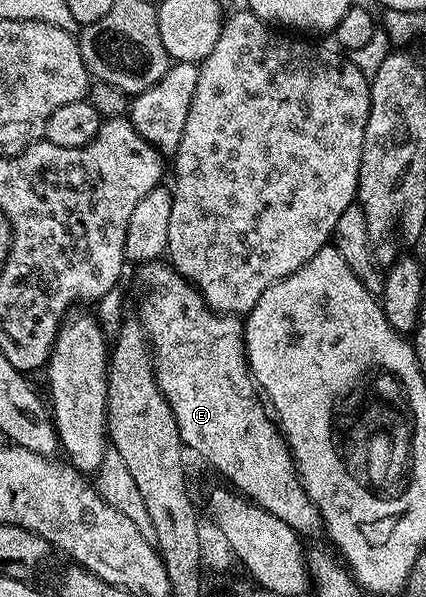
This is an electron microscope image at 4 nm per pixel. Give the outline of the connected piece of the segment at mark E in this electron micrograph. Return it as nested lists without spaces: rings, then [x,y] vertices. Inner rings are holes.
[[[155,260],[145,262],[139,267],[139,270],[140,282],[144,285],[144,315],[142,315],[144,331],[148,334],[148,340],[152,344],[152,357],[156,364],[158,388],[162,388],[162,396],[166,396],[166,400],[170,404],[170,412],[174,412],[174,420],[178,424],[181,442],[184,443],[191,453],[193,450],[194,453],[201,454],[210,465],[216,466],[217,472],[225,478],[221,478],[225,483],[231,484],[245,498],[252,499],[266,512],[278,516],[278,520],[290,524],[290,528],[296,531],[297,534],[308,539],[314,537],[318,532],[321,533],[324,530],[324,521],[320,518],[318,508],[312,503],[310,496],[304,490],[304,485],[300,482],[300,475],[296,472],[296,461],[292,459],[292,454],[288,450],[288,444],[285,442],[284,436],[280,433],[275,421],[270,417],[269,411],[266,409],[265,403],[257,391],[256,383],[252,380],[252,374],[248,371],[248,357],[244,351],[243,321],[235,314],[211,310],[204,302],[203,296],[197,292],[196,287],[186,281],[177,270],[172,269],[167,261]]]

